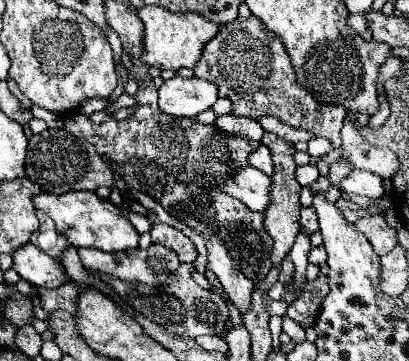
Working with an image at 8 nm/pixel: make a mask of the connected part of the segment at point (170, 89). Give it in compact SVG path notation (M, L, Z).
M172 77L164 81L158 89L160 109L176 117L196 117L198 113L210 109L218 99L218 87L208 79L184 79Z

